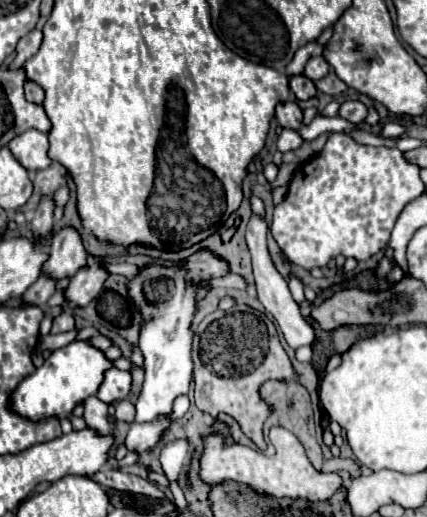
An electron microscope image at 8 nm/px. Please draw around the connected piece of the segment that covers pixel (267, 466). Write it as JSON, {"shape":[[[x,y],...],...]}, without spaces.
{"shape":[[[271,428],[269,440],[275,448],[273,456],[267,456],[259,450],[253,450],[243,444],[225,446],[223,434],[209,432],[203,436],[203,454],[199,458],[199,478],[207,486],[219,486],[227,480],[247,484],[251,490],[271,498],[305,498],[305,500],[329,500],[341,486],[343,480],[339,474],[317,472],[306,455],[303,444],[285,428]]]}

